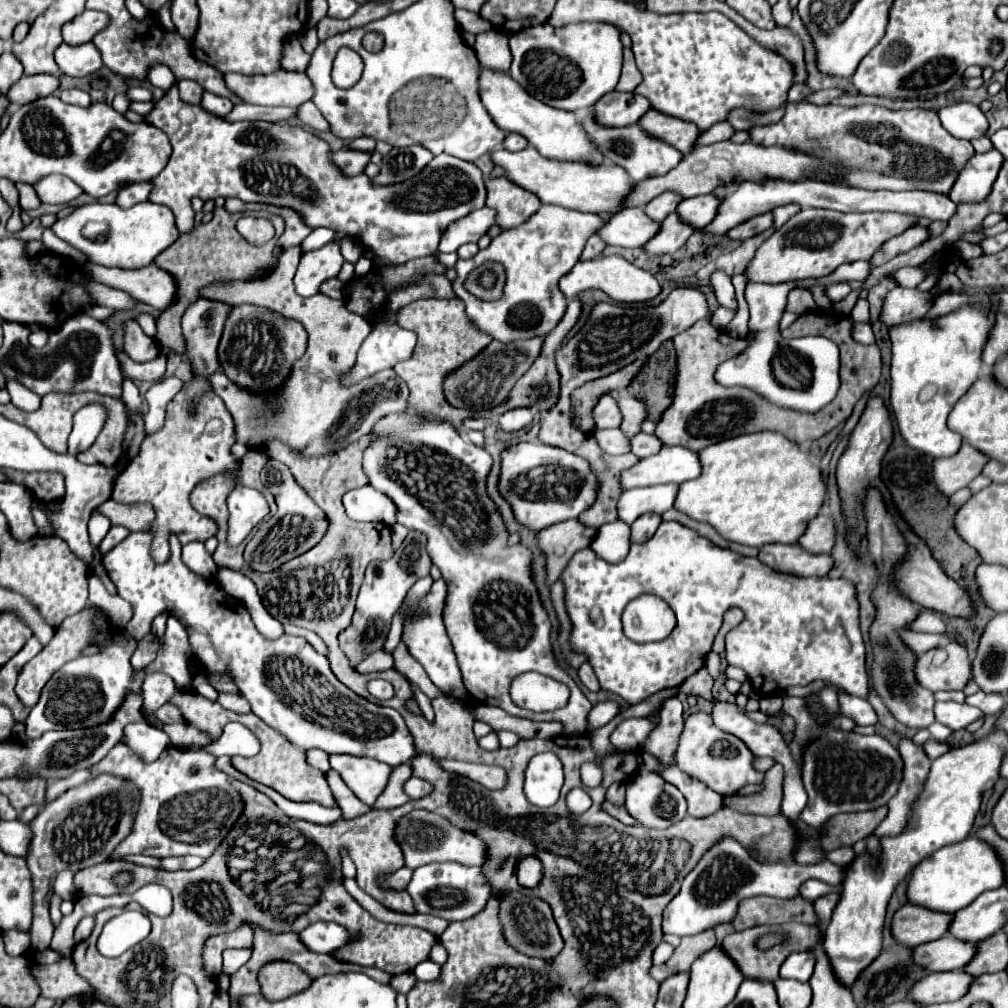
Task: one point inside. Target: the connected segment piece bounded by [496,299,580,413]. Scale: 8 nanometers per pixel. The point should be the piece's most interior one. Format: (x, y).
(539, 387)

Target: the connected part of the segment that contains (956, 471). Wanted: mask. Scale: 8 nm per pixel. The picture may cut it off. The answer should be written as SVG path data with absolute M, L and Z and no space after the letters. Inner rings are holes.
M962 443L960 451L952 457L942 457L934 461L934 481L944 495L954 495L958 489L966 487L972 479L976 479L990 457L976 447Z

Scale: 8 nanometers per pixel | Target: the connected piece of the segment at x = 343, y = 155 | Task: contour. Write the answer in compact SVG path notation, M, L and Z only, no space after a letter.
M340 149L340 151L330 153L330 159L346 177L354 177L364 171L366 163L370 161L370 153L356 153L356 151Z

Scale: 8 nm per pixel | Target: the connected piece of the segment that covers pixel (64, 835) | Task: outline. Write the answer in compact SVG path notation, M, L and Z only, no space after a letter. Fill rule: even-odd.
M100 773L92 781L86 781L78 787L68 789L58 799L48 803L32 825L32 845L26 857L28 869L32 873L34 883L34 919L30 927L32 949L44 951L48 949L54 933L54 925L50 921L50 899L52 899L52 881L64 869L80 871L104 863L110 859L112 851L120 841L124 841L132 833L132 823L140 807L140 793L132 781L124 777L116 777L110 773Z

